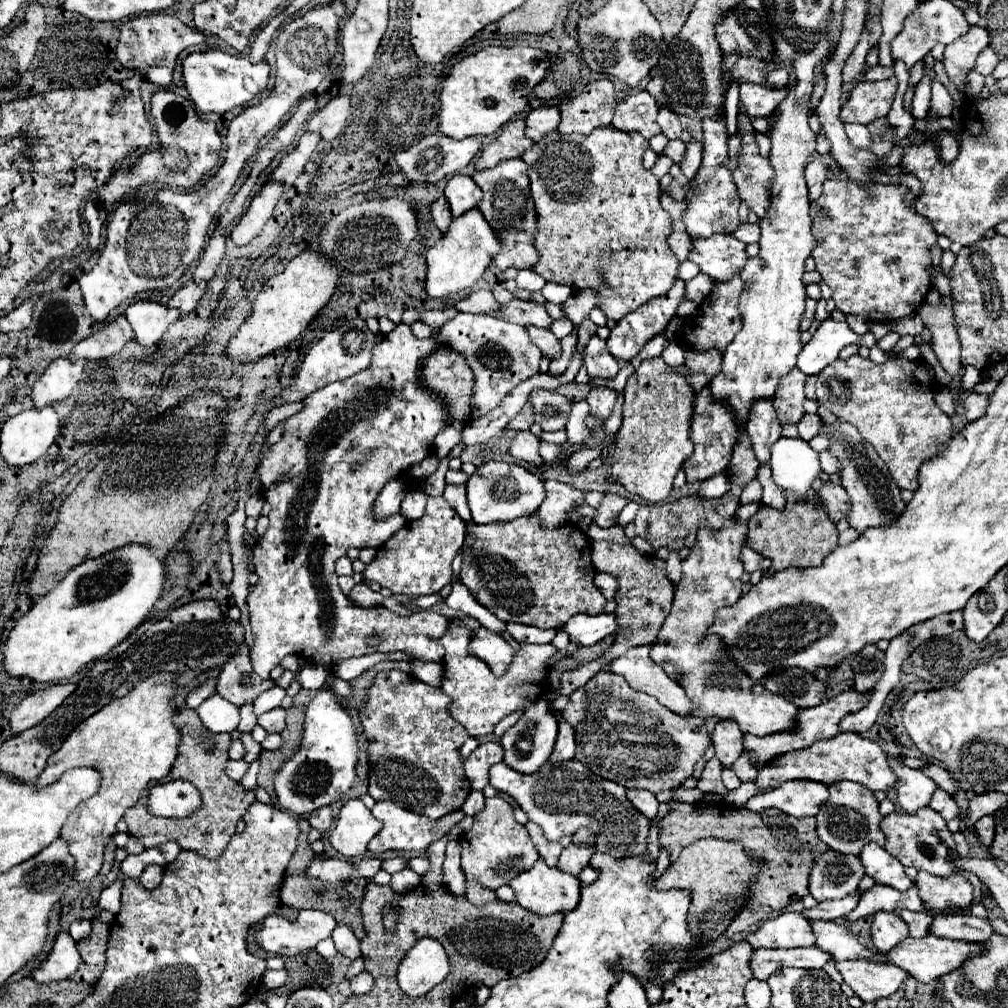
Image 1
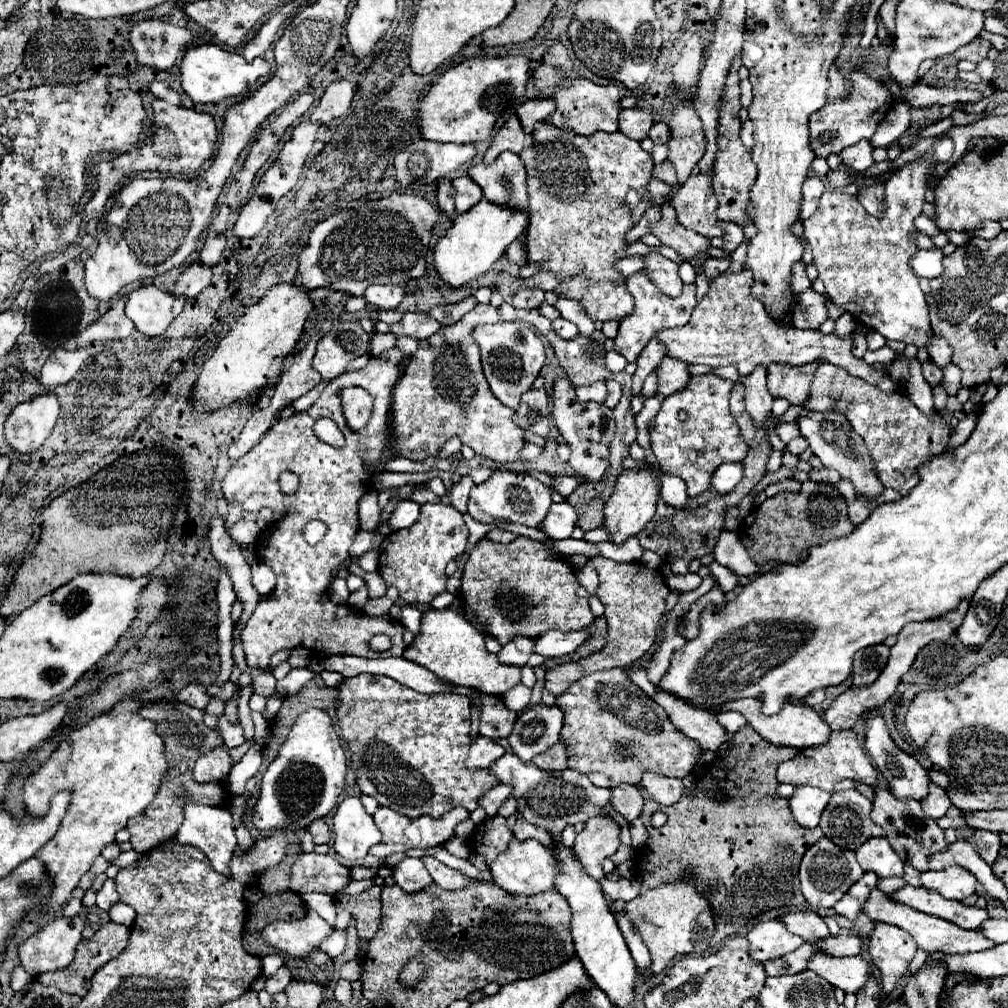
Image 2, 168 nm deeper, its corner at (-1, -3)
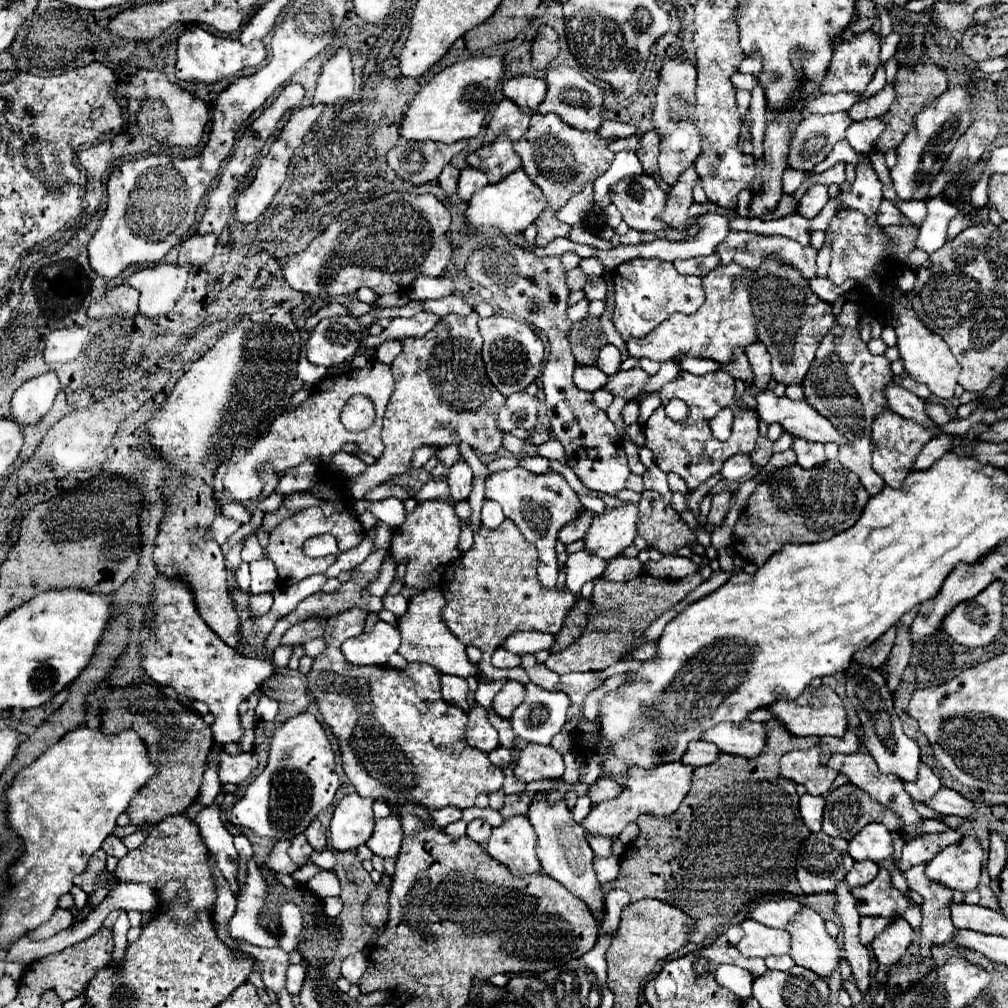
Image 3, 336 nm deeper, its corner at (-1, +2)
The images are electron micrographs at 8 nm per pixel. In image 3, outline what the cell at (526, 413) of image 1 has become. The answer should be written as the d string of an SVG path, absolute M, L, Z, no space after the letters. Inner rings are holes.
M451 444L451 446L443 446L443 448L439 448L437 456L439 456L439 460L441 460L447 468L451 468L451 466L461 458L461 450L459 450L459 446Z

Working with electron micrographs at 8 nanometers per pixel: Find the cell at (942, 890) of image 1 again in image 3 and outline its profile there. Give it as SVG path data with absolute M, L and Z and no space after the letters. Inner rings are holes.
M965 836L961 844L945 848L925 866L925 876L951 890L969 892L977 888L981 876L983 848L973 836Z

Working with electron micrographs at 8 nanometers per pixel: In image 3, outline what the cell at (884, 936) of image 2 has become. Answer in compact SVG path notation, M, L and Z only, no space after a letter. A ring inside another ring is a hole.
M905 918L893 920L879 936L875 936L875 940L871 942L871 948L879 964L879 970L875 976L879 984L885 984L889 968L907 954L911 936L913 936L913 930Z

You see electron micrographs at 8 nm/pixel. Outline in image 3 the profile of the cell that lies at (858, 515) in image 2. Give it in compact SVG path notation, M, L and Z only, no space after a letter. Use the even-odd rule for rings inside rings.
M847 300L843 304L841 316L837 320L845 326L843 336L833 338L831 334L821 340L817 348L817 356L803 380L805 388L805 400L813 408L817 408L819 414L829 418L841 432L851 440L851 448L839 450L839 462L855 472L861 480L861 486L867 490L869 496L877 496L885 480L871 468L871 420L875 418L875 412L879 408L887 406L883 388L891 384L891 362L885 356L873 356L867 350L867 344L859 338L857 322L859 322L859 304Z

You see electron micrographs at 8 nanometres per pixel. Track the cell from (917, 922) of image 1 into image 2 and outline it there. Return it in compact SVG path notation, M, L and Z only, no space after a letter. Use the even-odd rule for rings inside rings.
M877 887L871 891L869 899L865 901L863 905L863 913L875 921L875 923L889 923L889 925L895 925L899 929L905 929L913 939L915 943L925 949L927 953L935 953L935 951L943 951L947 955L965 955L965 953L975 953L975 951L985 951L989 947L995 947L995 943L987 941L987 937L979 935L977 931L967 931L967 929L961 929L949 921L943 921L939 917L931 917L927 913L919 913L907 905L901 905L897 901L893 901L887 893L879 891Z

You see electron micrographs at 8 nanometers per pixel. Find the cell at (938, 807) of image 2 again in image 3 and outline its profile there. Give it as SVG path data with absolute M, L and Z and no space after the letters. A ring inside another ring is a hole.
M923 762L919 766L917 780L915 782L903 782L903 784L905 784L907 792L911 794L911 798L917 800L917 802L921 802L921 804L925 804L927 800L931 800L941 790L939 776L935 776L935 772L929 766L925 766Z

